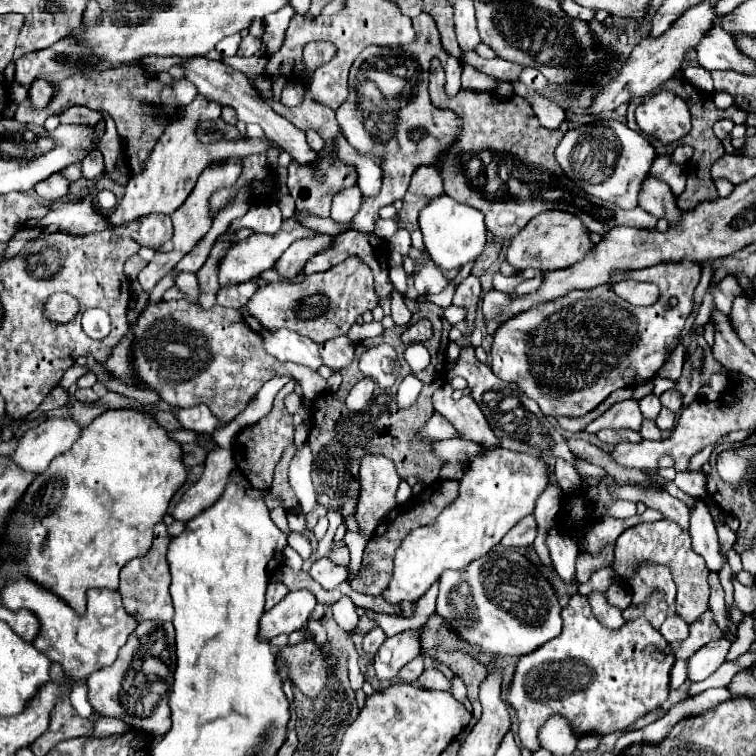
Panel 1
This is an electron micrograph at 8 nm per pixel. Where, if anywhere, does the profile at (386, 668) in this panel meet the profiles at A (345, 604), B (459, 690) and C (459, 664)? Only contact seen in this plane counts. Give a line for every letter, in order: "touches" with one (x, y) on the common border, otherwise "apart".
A: apart
B: apart
C: touches (419, 641)

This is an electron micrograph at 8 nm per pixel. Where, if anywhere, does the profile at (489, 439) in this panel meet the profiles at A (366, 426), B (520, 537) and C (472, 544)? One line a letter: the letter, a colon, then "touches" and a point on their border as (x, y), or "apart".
A: touches (432, 396)
B: apart
C: touches (491, 447)

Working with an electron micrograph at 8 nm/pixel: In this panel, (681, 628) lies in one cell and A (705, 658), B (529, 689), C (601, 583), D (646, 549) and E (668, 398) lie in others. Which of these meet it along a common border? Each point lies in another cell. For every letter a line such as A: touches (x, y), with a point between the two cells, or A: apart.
A: apart
B: touches (663, 637)
C: apart
D: touches (681, 617)
E: apart

